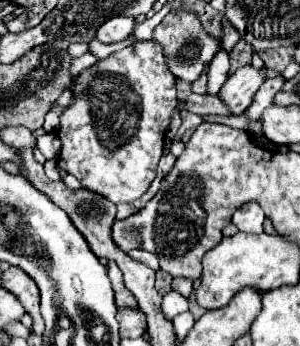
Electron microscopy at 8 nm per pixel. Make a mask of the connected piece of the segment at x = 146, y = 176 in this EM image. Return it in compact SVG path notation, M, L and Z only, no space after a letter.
M136 42L134 46L122 48L98 64L86 68L78 76L74 102L60 116L58 136L62 140L62 154L58 166L68 174L76 176L82 188L108 198L110 202L132 202L140 198L156 176L156 166L164 148L164 132L170 124L176 100L176 78L168 72L166 58L158 42Z

